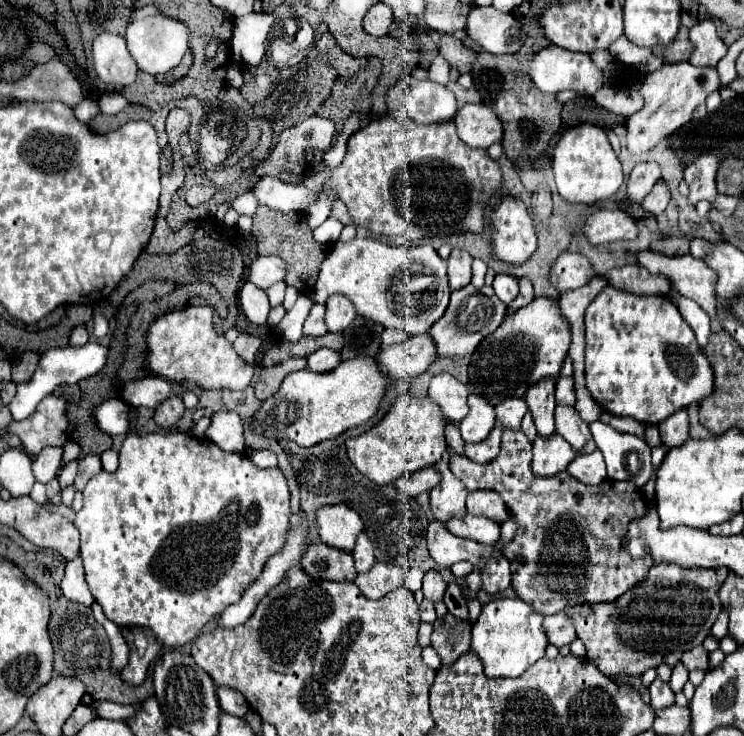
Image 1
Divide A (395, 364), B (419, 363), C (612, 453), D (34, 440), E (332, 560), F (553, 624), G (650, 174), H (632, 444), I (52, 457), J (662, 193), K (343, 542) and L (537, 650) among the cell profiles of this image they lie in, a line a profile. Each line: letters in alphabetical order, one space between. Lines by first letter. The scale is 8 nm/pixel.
A B
C H
D
E
F
G
I
J
K
L

